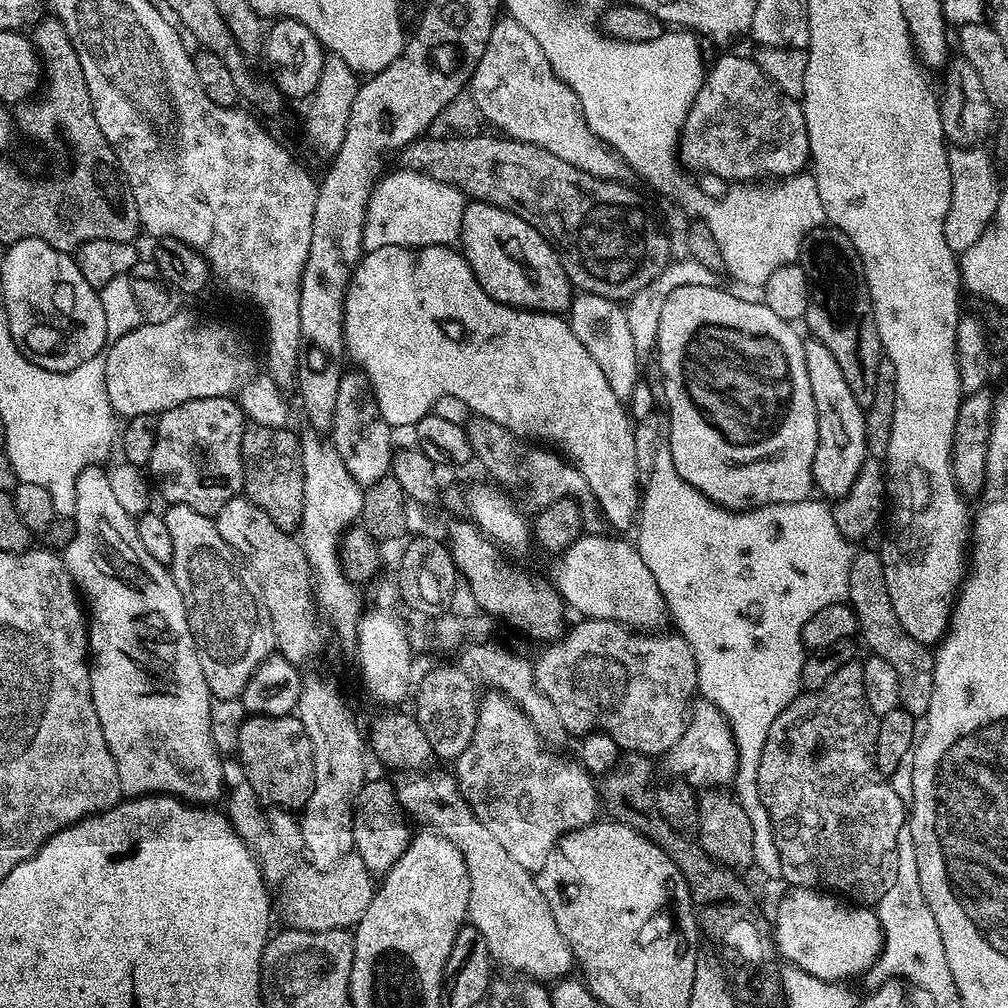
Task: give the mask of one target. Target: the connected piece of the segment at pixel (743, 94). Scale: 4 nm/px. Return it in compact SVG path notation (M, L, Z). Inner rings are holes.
M724 56L713 68L711 65L710 71L705 75L704 85L698 90L688 122L682 126L678 160L689 173L709 172L720 180L732 180L728 182L756 182L759 181L756 180L759 176L787 178L803 173L810 157L806 118L802 114L801 101L785 96L759 68L755 59Z

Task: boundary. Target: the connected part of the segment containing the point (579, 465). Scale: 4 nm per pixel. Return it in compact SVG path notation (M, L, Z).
M385 246L381 249L365 251L359 264L352 271L344 299L344 347L351 363L353 360L356 363L353 365L368 375L368 381L372 383L372 392L378 402L378 410L382 410L382 418L386 418L386 422L391 424L393 429L400 430L407 424L408 427L415 426L423 416L427 416L432 411L434 402L438 402L442 394L454 394L454 398L462 398L462 402L466 402L469 413L498 422L498 426L502 426L507 432L513 432L518 438L529 436L532 440L545 440L548 443L545 445L555 449L560 456L583 474L584 481L592 491L593 501L597 505L600 503L598 508L606 524L617 528L612 530L620 534L633 531L642 499L642 488L638 483L640 480L638 466L635 465L634 424L626 411L625 401L620 400L618 394L614 394L606 374L602 374L598 362L590 358L586 346L582 346L582 342L574 338L574 330L563 315L550 312L528 312L524 308L511 308L509 304L490 298L490 294L486 294L486 290L482 290L482 286L477 282L468 261L455 247Z

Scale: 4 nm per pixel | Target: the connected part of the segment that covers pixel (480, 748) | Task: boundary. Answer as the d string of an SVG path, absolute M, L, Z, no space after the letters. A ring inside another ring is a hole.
M488 694L480 701L476 715L474 738L470 746L462 750L460 757L454 761L454 775L460 783L460 793L466 798L470 810L498 838L502 850L518 862L526 871L535 873L544 865L552 849L559 844L567 832L584 828L597 819L596 811L601 811L601 797L598 795L598 784L592 773L580 765L579 759L563 760L551 752L549 745L540 739L534 730L530 718L512 700L503 694Z

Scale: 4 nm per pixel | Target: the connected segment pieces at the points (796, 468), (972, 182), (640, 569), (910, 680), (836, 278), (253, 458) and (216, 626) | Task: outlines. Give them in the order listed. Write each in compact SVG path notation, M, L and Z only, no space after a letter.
M679 286L666 298L666 304L662 307L655 351L660 352L660 376L664 379L664 400L668 403L666 438L668 434L668 452L672 455L670 466L678 470L687 487L697 488L712 503L733 512L761 508L767 504L793 504L799 500L807 500L814 492L812 467L814 450L818 446L818 418L814 406L814 394L810 394L810 377L806 374L804 340L792 329L795 327L789 321L778 318L778 314L774 314L774 310L770 310L762 302L756 301L755 304L752 300L731 296L721 288L720 286L713 288Z
M951 147L948 151L947 165L950 168L951 180L951 204L946 214L946 222L943 223L943 233L946 244L953 252L963 254L991 223L997 210L1000 186L996 178L994 164L991 158L981 147L958 148Z
M582 534L566 551L559 553L556 564L556 580L554 587L564 599L565 605L581 617L589 620L617 620L619 624L627 624L633 630L660 630L669 619L668 607L664 601L662 590L654 582L654 574L646 570L642 562L642 554L635 543L624 538L612 536L596 536L600 534Z
M857 551L852 557L850 566L850 582L848 583L847 603L856 611L859 631L864 632L864 640L868 643L868 652L873 656L881 656L894 666L900 679L900 699L903 707L913 716L925 715L930 694L932 693L932 673L930 656L925 645L914 642L906 630L902 630L902 622L898 622L898 614L894 614L894 606L890 602L890 590L886 590L886 574L882 570L879 551Z
M821 226L810 230L800 247L798 263L808 275L808 309L804 315L804 320L811 335L830 354L834 354L834 359L838 362L838 367L842 370L842 375L846 378L846 383L850 385L850 390L854 394L854 402L858 406L867 409L870 402L874 402L874 390L878 386L878 366L882 359L882 349L880 347L880 335L876 329L876 319L872 309L872 299L868 284L864 280L864 263L850 238L842 230L831 226Z
M251 422L245 423L242 434L242 466L244 467L243 495L248 497L254 506L266 510L283 532L295 533L302 518L302 502L304 501L304 471L302 470L302 454L300 453L300 436L292 433L291 427L275 428Z
M168 504L165 509L162 515L174 542L170 571L188 608L190 630L196 640L206 686L215 699L239 698L254 670L276 652L270 614L228 561L224 551L229 551L230 545L218 534L215 519L181 504Z

